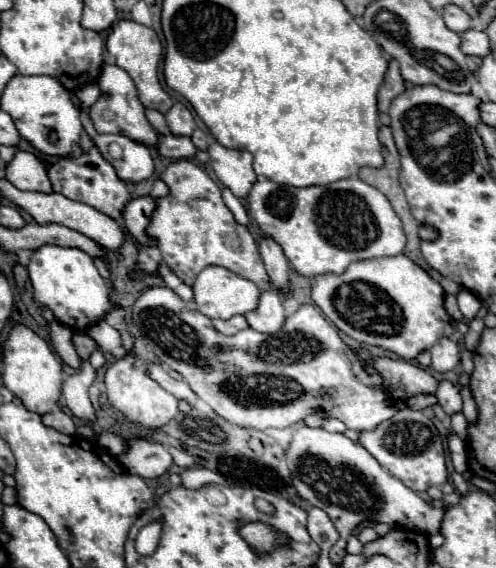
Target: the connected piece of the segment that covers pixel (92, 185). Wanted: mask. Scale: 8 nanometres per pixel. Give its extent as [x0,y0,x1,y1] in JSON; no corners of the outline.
[48,146,132,224]

